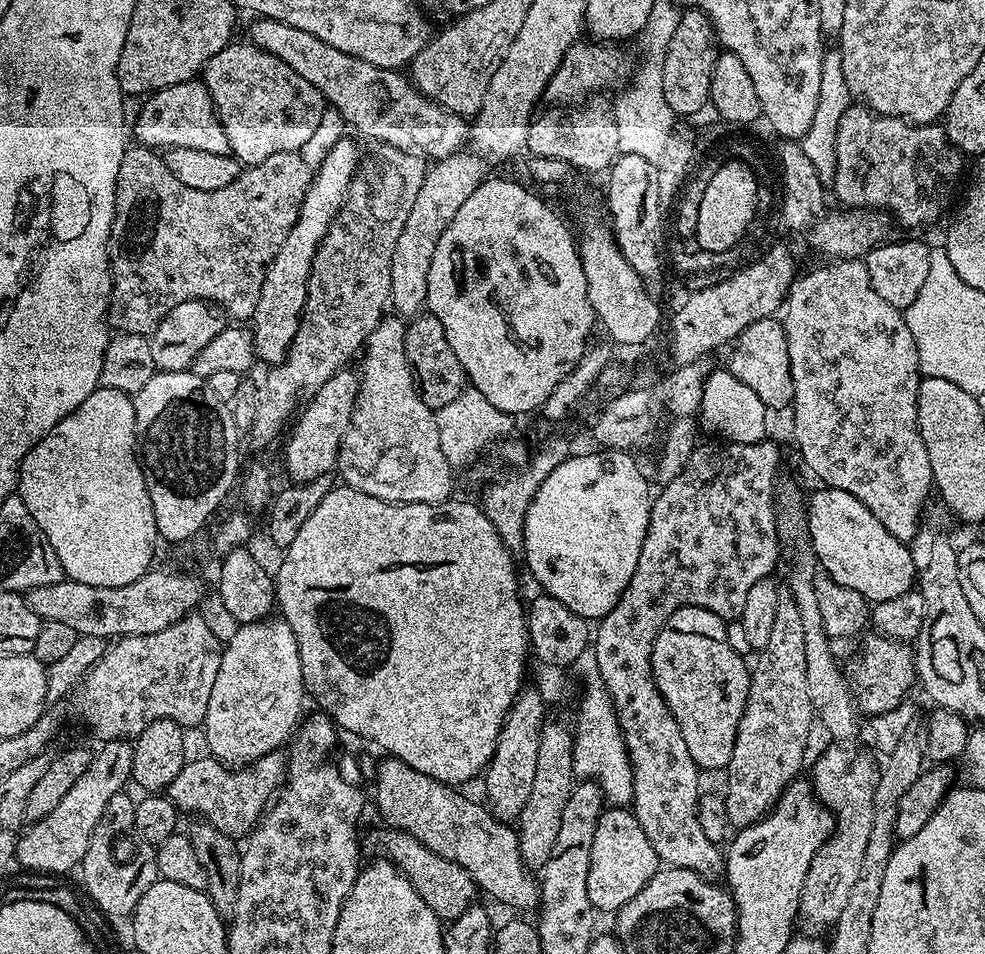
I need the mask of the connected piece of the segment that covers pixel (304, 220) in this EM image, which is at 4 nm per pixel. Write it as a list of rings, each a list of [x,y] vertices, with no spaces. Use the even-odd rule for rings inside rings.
[[[343,138],[333,146],[328,154],[322,157],[315,169],[310,186],[306,190],[306,198],[302,202],[302,210],[298,214],[298,222],[294,222],[294,230],[282,242],[282,250],[270,262],[266,270],[266,278],[262,282],[262,294],[258,294],[258,306],[250,321],[252,341],[256,347],[257,357],[265,360],[265,365],[275,366],[284,360],[288,348],[294,342],[294,334],[298,334],[298,326],[304,315],[308,275],[316,257],[318,246],[332,225],[338,210],[344,205],[348,196],[348,187],[360,167],[362,152],[350,138]]]

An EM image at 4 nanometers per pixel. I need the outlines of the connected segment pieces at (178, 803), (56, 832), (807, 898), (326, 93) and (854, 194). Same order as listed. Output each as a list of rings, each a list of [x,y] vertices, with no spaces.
[[[277,750],[255,761],[256,776],[252,770],[241,770],[229,766],[211,755],[203,754],[197,760],[189,759],[178,770],[178,778],[170,782],[166,795],[181,813],[193,812],[193,817],[213,824],[222,834],[233,838],[247,837],[260,823],[260,817],[269,807],[270,801],[279,793],[288,775],[288,757]]]
[[[127,739],[109,740],[99,746],[100,753],[93,755],[86,774],[74,782],[66,798],[54,805],[46,818],[27,829],[32,836],[24,832],[16,841],[15,859],[22,867],[36,872],[68,872],[84,859],[86,846],[90,846],[90,834],[94,834],[94,826],[98,826],[106,802],[110,802],[114,794],[125,791],[132,778],[132,744]]]
[[[836,742],[831,745],[816,760],[812,768],[810,783],[816,791],[816,798],[825,804],[836,818],[836,828],[832,836],[814,854],[810,862],[810,870],[806,870],[806,882],[802,886],[800,895],[800,916],[808,919],[812,924],[835,925],[838,914],[846,907],[846,897],[849,896],[854,881],[858,878],[858,870],[862,866],[862,854],[866,850],[866,842],[870,842],[870,826],[872,825],[872,799],[876,789],[876,778],[878,775],[877,761],[872,761],[868,752],[859,752],[844,742]]]
[[[263,18],[253,21],[248,28],[247,43],[274,54],[286,62],[294,74],[306,78],[306,82],[310,82],[310,86],[314,86],[314,90],[318,90],[341,115],[345,125],[349,129],[357,128],[362,135],[369,136],[369,141],[389,144],[432,162],[450,158],[467,145],[469,121],[433,104],[417,92],[415,84],[403,71],[370,66],[370,62],[342,54],[342,50],[334,50],[334,46],[326,46],[326,42],[314,38],[314,34],[306,34],[286,22]]]
[[[853,106],[846,110],[846,114],[842,114],[842,122],[838,122],[836,175],[830,184],[836,187],[836,196],[845,209],[887,210],[897,225],[920,228],[923,224],[934,223],[947,210],[956,192],[956,183],[960,180],[964,163],[965,157],[948,143],[948,134],[939,123],[909,124],[898,116],[879,116],[871,108]]]

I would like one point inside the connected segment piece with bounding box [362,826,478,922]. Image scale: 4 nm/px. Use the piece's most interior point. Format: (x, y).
(448, 890)

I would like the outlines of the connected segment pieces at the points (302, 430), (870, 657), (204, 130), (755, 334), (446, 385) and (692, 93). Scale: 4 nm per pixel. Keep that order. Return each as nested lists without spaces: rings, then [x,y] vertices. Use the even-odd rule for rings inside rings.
[[[344,369],[334,374],[330,381],[309,397],[299,411],[284,454],[286,470],[293,483],[305,484],[314,478],[329,475],[335,469],[339,461],[340,444],[356,404],[358,388],[359,377],[351,369]]]
[[[879,634],[865,635],[864,645],[859,645],[858,651],[851,657],[852,676],[850,672],[850,687],[852,699],[856,707],[868,718],[882,715],[894,710],[905,699],[904,696],[917,683],[916,657],[911,643],[903,640],[891,640],[889,636]]]
[[[199,79],[187,80],[169,88],[159,88],[144,102],[136,116],[134,140],[137,145],[153,150],[185,148],[206,150],[209,154],[229,154],[226,130],[216,117],[216,107],[206,86]]]
[[[768,316],[747,325],[735,338],[731,348],[732,353],[729,354],[726,364],[727,371],[732,372],[734,378],[738,378],[738,382],[750,386],[750,390],[754,390],[758,398],[762,398],[762,402],[769,410],[787,409],[794,398],[794,382],[783,323]]]
[[[421,311],[407,321],[404,349],[406,362],[416,383],[416,393],[428,408],[435,410],[446,406],[446,402],[454,402],[454,398],[464,392],[466,377],[462,362],[458,362],[458,354],[454,354],[454,350],[450,350],[450,342],[446,342],[446,330],[442,330],[442,322],[438,322],[438,318],[431,312]]]
[[[697,8],[681,11],[678,30],[674,30],[674,38],[666,46],[666,62],[662,62],[662,92],[673,117],[692,118],[695,112],[709,107],[710,74],[714,74],[714,64],[721,51],[710,18]]]

